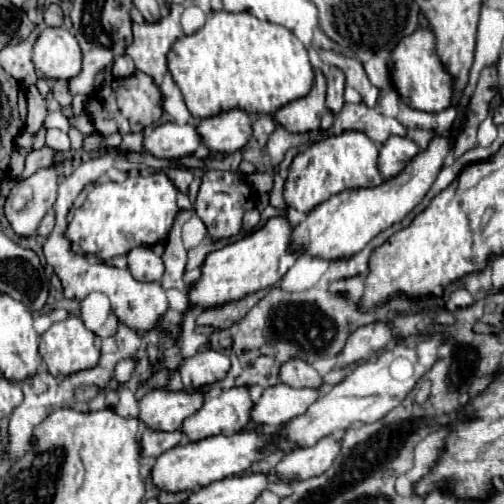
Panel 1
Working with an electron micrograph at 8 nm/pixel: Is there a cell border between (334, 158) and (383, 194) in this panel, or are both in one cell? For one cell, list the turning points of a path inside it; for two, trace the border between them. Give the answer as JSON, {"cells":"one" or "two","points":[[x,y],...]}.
{"cells":"two","points":[[312,210],[320,205],[320,203],[327,201],[338,193],[342,193],[342,191],[346,191],[346,189],[375,187],[381,185],[385,180]]}

